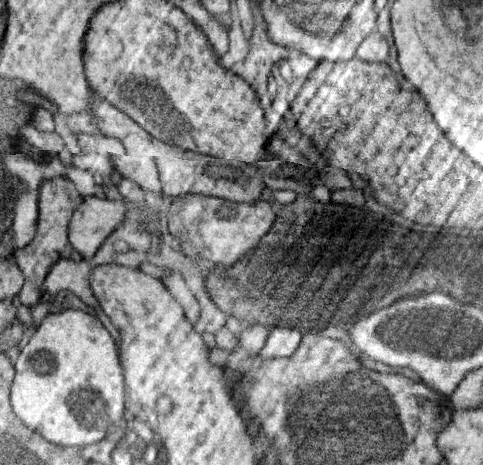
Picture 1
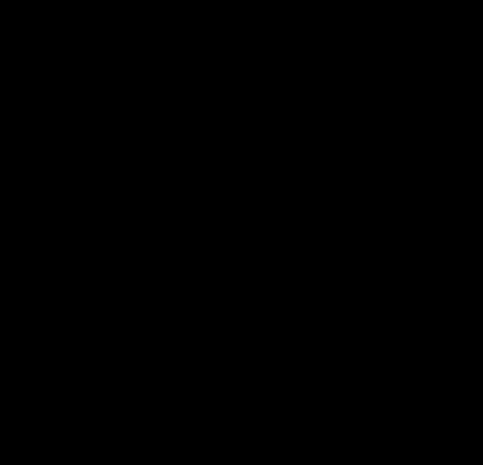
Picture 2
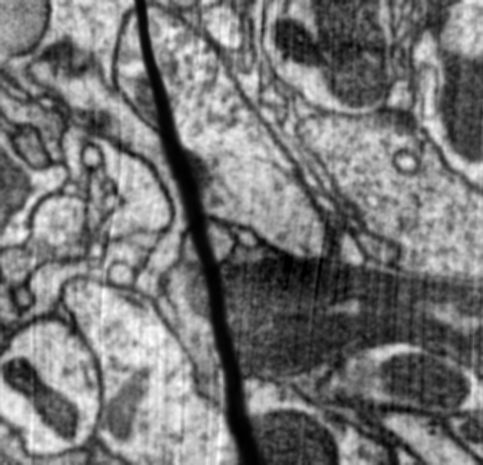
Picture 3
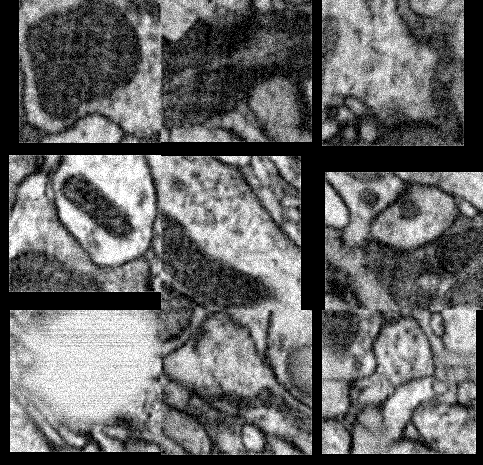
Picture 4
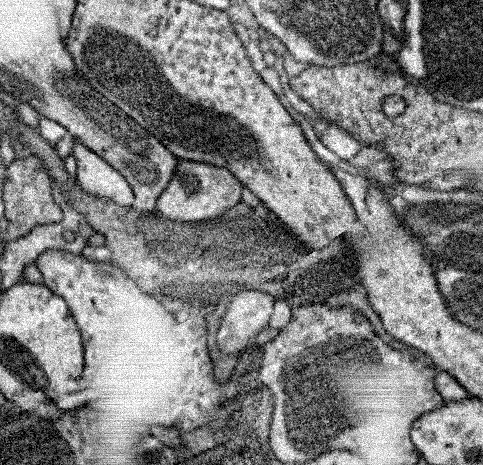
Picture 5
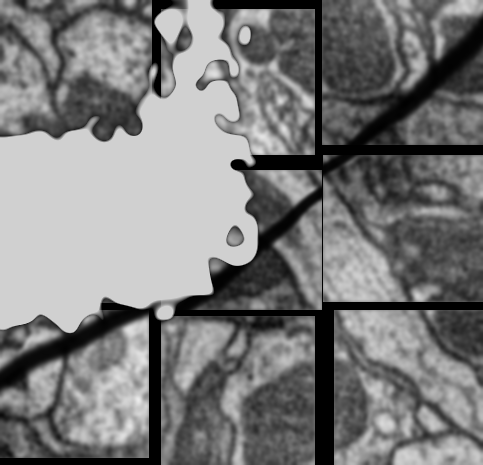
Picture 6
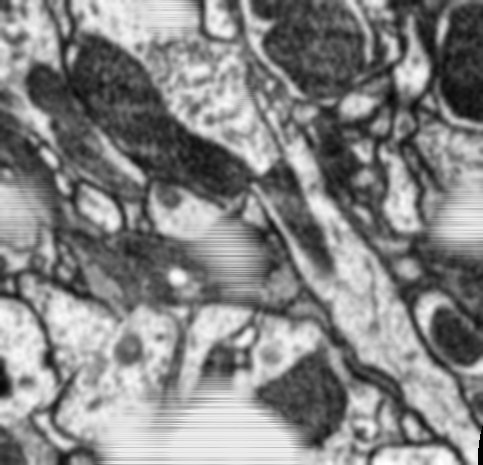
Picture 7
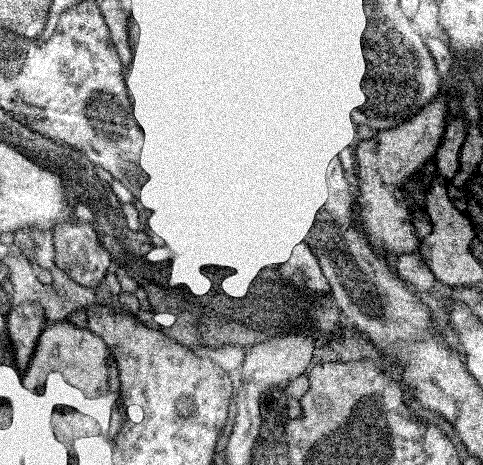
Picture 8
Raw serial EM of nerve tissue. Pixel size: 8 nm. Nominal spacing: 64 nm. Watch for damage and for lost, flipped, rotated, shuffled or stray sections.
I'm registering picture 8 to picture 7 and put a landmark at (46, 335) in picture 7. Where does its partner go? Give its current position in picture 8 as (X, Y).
(120, 367)

